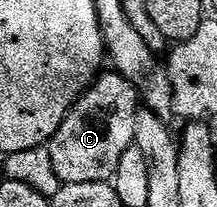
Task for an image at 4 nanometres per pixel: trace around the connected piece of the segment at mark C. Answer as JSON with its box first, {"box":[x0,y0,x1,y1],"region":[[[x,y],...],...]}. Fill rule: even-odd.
{"box":[46,72,141,184],"region":[[[114,72],[100,73],[90,88],[73,103],[61,128],[57,128],[46,147],[53,162],[53,172],[59,177],[60,183],[93,184],[114,179],[117,164],[121,164],[121,156],[126,150],[132,149],[135,141],[135,113],[140,108],[141,99],[135,86],[129,84],[129,80]]]}

